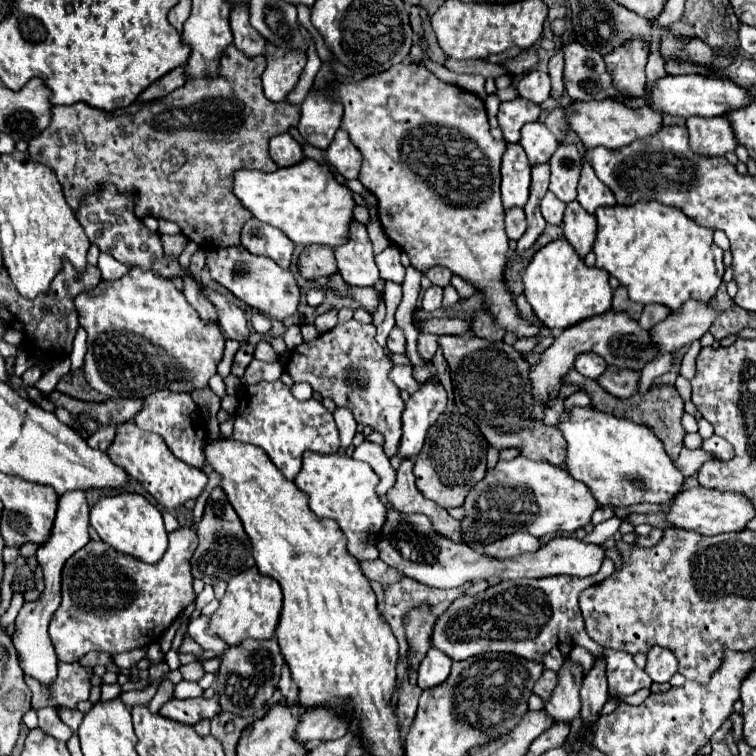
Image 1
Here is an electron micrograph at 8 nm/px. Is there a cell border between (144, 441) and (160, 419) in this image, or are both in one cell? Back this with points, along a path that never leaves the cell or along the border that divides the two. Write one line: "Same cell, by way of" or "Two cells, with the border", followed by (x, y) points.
Two cells, with the border (134, 421), (138, 428), (151, 432), (153, 435), (161, 436), (169, 451), (177, 459), (194, 468), (203, 469)

